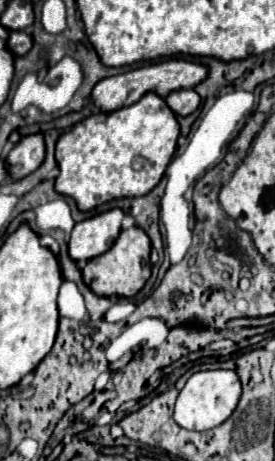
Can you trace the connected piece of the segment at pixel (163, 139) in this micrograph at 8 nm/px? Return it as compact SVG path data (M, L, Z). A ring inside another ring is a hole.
M154 92L112 114L92 114L58 138L56 164L60 174L54 190L74 198L82 212L118 198L144 196L164 176L166 166L176 152L178 134L180 126L174 112L164 104L164 98ZM138 156L144 158L142 170L132 168L132 162Z

